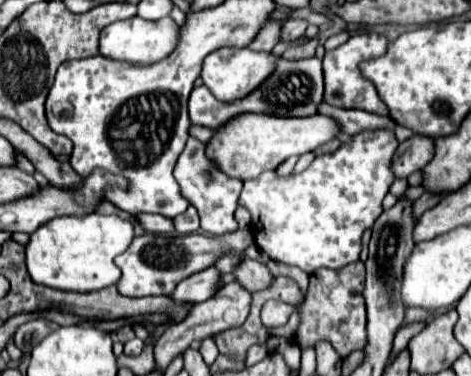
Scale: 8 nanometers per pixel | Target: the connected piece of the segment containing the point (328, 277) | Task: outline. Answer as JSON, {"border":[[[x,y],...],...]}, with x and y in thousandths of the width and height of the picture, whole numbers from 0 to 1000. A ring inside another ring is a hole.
{"border":[[[766,691],[745,697],[720,718],[703,718],[703,713],[669,718],[656,734],[652,793],[639,814],[639,862],[626,888],[631,915],[669,920],[673,904],[699,904],[724,952],[741,947],[749,931],[771,931],[779,920],[773,761],[775,702]]]}

